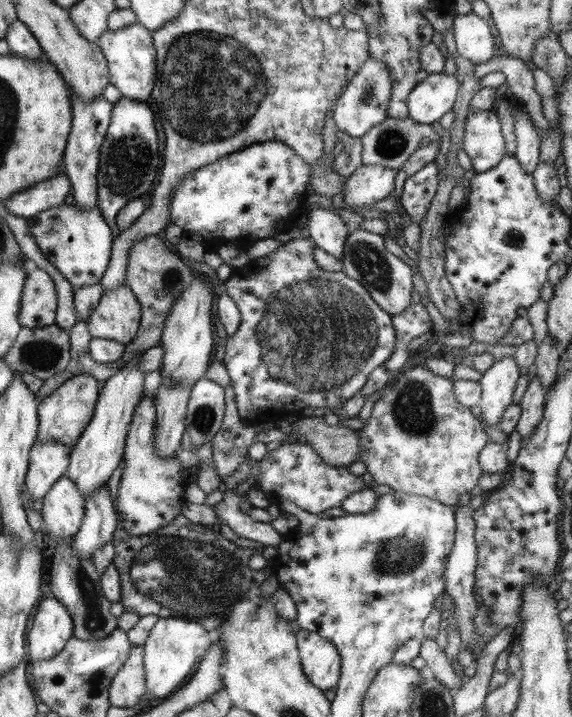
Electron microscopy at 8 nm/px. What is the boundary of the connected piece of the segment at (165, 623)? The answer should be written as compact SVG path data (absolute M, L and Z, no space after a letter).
M177 617L158 618L143 642L143 668L146 692L151 699L170 697L189 678L191 666L197 662L214 637L196 622Z

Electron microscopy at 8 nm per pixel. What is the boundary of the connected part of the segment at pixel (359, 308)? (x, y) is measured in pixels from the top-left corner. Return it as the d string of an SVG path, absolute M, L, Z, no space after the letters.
M307 236L291 239L279 245L267 255L252 260L245 266L232 269L227 280L224 281L226 293L233 299L238 308L240 323L238 329L225 339L225 355L223 355L221 363L229 376L229 381L231 381L230 389L234 395L230 405L230 413L241 418L250 427L273 427L277 421L287 417L287 415L301 415L312 408L323 408L323 406L329 406L329 408L331 406L343 406L354 394L359 393L359 389L367 381L367 374L375 370L377 366L384 364L389 359L389 356L393 354L393 350L395 350L395 333L391 316L383 312L373 302L367 291L356 280L347 278L347 275L340 271L327 272L321 270L312 255L314 247L315 245Z

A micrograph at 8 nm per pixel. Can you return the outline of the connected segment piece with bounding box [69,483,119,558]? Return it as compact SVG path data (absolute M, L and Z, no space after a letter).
M107 483L84 500L84 515L70 547L78 556L91 558L97 548L112 540L119 518L112 506Z

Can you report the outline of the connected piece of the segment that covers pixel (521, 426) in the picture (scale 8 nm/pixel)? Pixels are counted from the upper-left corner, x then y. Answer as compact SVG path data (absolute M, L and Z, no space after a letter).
M535 377L529 382L519 403L521 410L515 432L519 434L521 441L525 440L533 432L533 428L541 420L543 406L545 406L545 392L541 390L541 384Z

